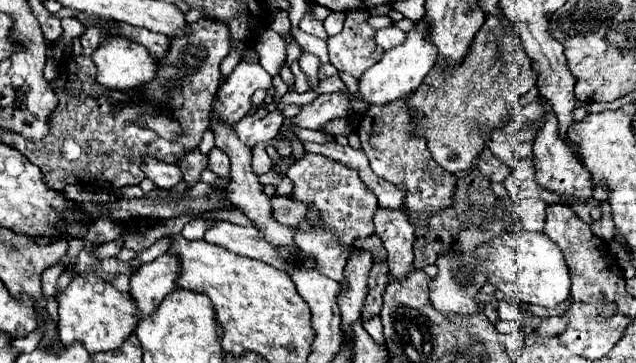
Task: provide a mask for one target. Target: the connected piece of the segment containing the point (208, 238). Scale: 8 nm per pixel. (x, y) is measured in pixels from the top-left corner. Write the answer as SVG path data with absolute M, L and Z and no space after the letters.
M218 221L206 231L204 241L220 245L232 253L264 261L268 265L274 265L276 269L284 269L284 253L268 245L268 241L264 241L264 235L256 227L240 227L228 221Z

